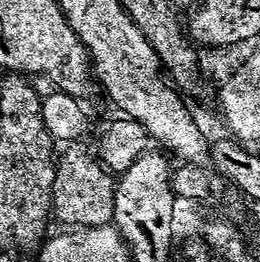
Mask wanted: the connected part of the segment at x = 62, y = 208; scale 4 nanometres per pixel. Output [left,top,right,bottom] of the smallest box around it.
[51,144,116,228]

